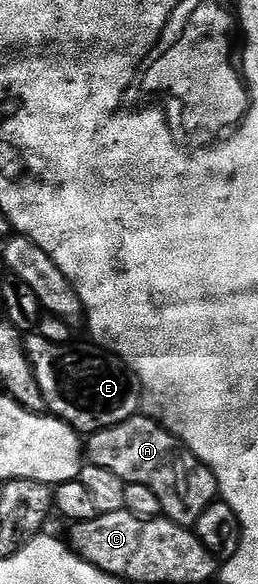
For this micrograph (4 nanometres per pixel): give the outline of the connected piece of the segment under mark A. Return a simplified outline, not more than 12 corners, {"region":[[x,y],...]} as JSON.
{"region":[[154,416],[90,434],[85,457],[194,527],[215,473]]}

